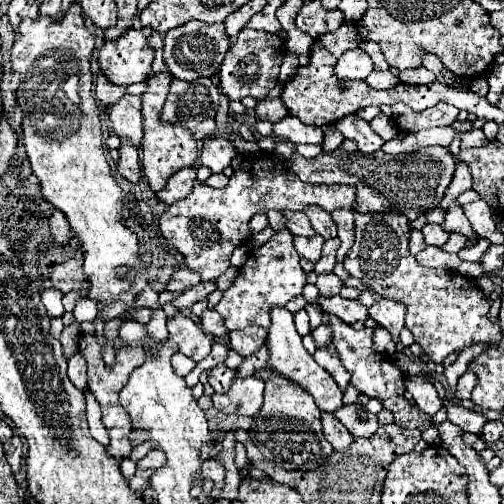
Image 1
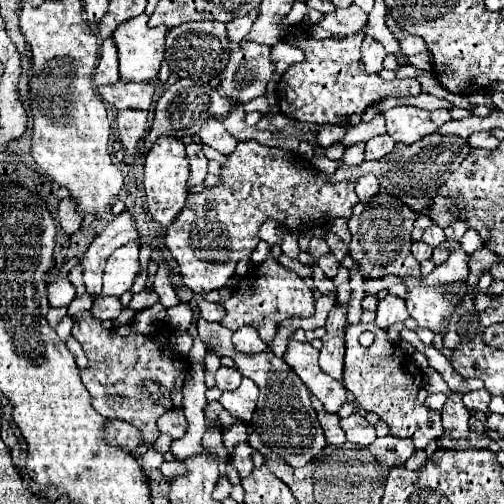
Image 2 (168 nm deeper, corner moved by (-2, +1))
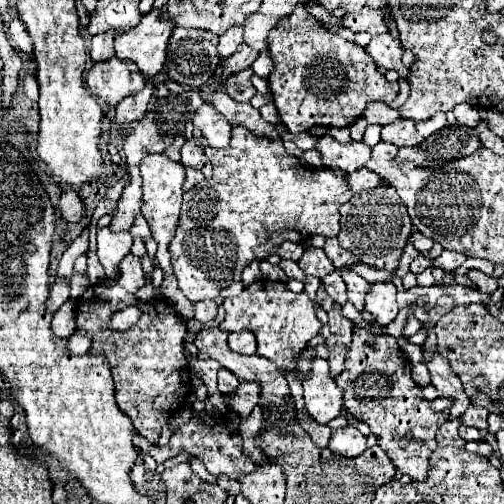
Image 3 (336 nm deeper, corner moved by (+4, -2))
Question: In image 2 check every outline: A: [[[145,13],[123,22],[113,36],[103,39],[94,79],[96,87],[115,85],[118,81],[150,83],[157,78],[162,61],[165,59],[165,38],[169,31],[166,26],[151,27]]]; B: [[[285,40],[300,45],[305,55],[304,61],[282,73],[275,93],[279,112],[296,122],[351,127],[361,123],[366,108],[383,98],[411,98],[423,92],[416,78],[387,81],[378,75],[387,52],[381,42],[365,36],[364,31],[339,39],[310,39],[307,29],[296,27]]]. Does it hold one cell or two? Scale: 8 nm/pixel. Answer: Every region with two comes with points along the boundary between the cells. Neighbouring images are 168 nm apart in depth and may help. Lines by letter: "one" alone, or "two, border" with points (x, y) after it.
A: two, border (112, 37), (116, 48), (120, 80)
B: two, border (365, 36), (359, 47), (360, 66), (368, 73), (377, 73)

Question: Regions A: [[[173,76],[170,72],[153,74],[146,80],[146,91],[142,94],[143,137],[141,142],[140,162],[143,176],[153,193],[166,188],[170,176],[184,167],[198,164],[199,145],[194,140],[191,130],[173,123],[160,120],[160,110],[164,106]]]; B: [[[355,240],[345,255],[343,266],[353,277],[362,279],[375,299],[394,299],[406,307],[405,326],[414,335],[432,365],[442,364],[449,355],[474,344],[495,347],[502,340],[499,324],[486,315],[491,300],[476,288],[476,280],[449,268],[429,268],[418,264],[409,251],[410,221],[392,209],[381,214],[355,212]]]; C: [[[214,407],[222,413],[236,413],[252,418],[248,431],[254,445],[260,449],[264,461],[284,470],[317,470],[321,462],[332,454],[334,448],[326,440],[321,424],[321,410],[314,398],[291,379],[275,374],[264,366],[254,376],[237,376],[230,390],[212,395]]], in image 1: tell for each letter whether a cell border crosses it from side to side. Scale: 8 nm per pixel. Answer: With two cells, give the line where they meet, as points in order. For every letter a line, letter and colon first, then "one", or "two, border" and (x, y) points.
A: one
B: one
C: two, border (254, 376), (256, 375), (261, 379), (264, 387), (261, 406), (251, 417)

